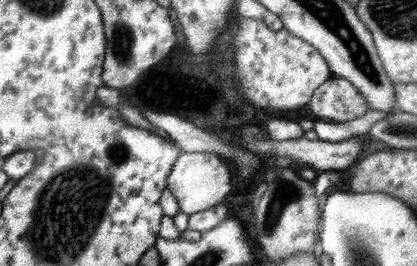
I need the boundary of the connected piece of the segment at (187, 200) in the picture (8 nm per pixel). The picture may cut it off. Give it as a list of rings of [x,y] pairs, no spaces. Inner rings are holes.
[[[181,152],[168,175],[167,189],[178,201],[180,212],[191,215],[221,203],[232,188],[233,176],[230,165],[216,154]]]

